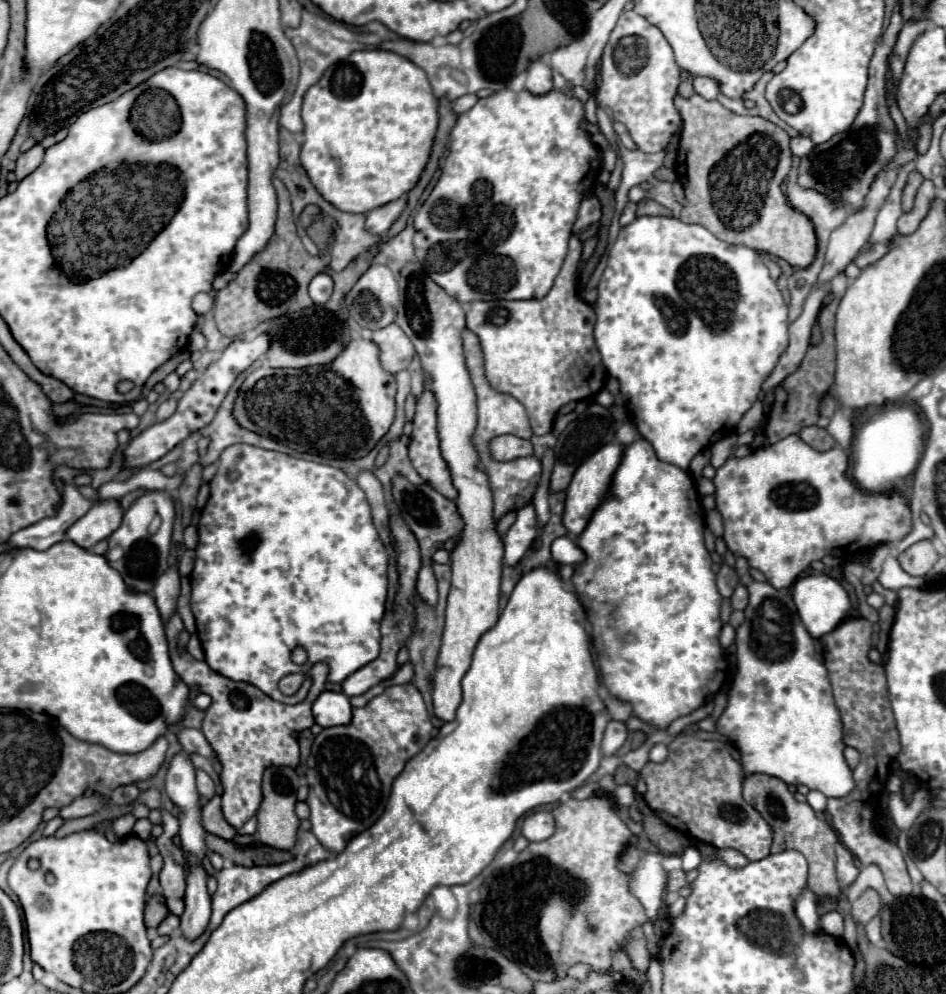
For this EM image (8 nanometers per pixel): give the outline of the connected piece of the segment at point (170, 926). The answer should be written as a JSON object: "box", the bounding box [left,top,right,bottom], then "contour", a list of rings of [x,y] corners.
{"box":[157,915,179,935],"contour":[[[167,915],[167,917],[159,923],[157,933],[159,933],[159,935],[171,935],[175,929],[179,929],[179,917],[175,917],[175,915]]]}

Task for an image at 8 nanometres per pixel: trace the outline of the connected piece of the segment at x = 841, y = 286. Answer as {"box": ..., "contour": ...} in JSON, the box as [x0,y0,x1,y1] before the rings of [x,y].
{"box":[765,273,847,443],"contour":[[[839,273],[835,279],[831,279],[831,301],[821,309],[819,313],[819,325],[821,325],[821,343],[815,347],[809,347],[805,353],[805,359],[801,367],[789,375],[777,389],[775,389],[775,403],[771,409],[769,423],[765,427],[765,435],[769,443],[777,443],[793,433],[799,433],[807,425],[815,425],[819,419],[819,401],[833,385],[833,373],[835,373],[835,337],[833,337],[833,325],[835,325],[835,311],[837,305],[847,289],[847,277],[845,273]]]}

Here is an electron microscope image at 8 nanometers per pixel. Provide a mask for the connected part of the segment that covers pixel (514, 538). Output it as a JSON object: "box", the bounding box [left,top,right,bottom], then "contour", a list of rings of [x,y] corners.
{"box":[503,503,539,565],"contour":[[[533,503],[521,507],[517,511],[517,521],[511,525],[507,531],[503,543],[505,543],[505,563],[507,565],[517,565],[523,555],[529,551],[533,541],[539,535],[539,525],[537,525],[537,515],[533,509]]]}

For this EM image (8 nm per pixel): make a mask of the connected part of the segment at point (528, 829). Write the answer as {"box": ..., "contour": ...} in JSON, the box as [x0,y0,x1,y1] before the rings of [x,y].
{"box":[521,811,555,841],"contour":[[[537,811],[525,817],[521,833],[529,841],[545,841],[555,831],[555,823],[549,811]]]}

